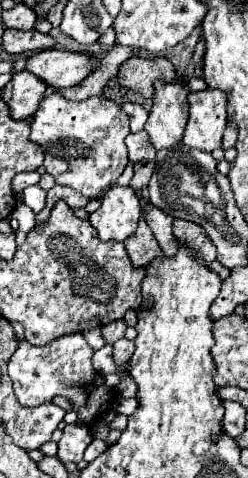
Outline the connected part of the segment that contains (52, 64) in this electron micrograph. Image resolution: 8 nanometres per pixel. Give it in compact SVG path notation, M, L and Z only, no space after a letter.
M44 49L28 57L26 71L42 79L48 87L64 89L74 87L98 67L94 57L70 53L62 49Z

